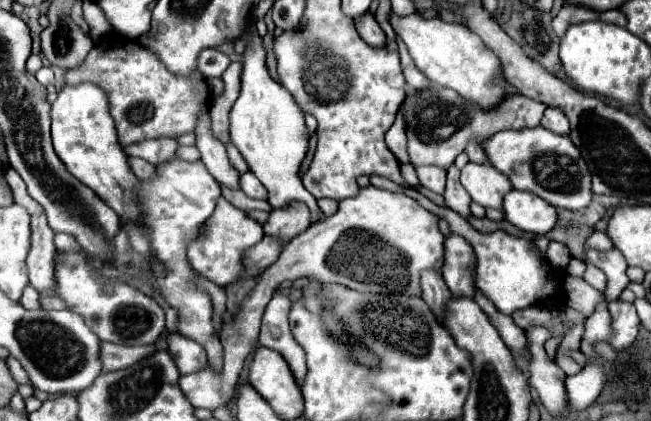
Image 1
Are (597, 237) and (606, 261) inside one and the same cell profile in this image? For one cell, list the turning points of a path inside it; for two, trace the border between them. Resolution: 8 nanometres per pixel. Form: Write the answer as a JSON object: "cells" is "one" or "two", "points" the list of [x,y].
{"cells":"two","points":[[586,245],[588,245],[590,248],[599,251],[610,251],[612,250],[612,248],[615,247]]}

